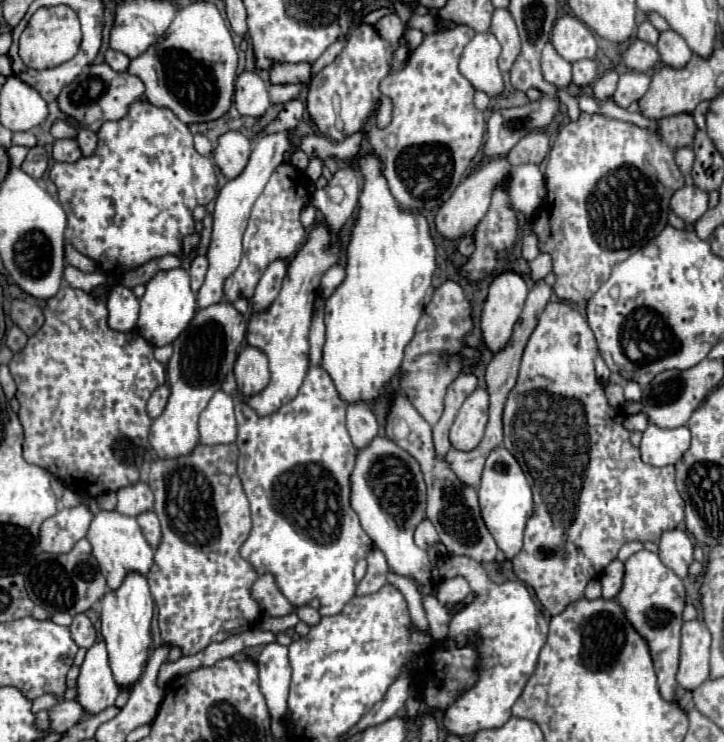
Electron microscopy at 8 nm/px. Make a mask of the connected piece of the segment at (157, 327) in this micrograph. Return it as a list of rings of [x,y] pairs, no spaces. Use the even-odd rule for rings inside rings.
[[[179,267],[171,271],[159,271],[147,285],[145,295],[141,297],[141,311],[137,329],[147,339],[151,347],[163,347],[175,341],[179,333],[189,325],[191,317],[195,315],[195,293],[189,287],[189,273]]]

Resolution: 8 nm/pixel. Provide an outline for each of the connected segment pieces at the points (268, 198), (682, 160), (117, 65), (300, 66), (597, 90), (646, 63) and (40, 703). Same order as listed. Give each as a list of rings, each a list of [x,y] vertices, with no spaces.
[[[281,163],[271,175],[269,183],[265,185],[261,197],[253,205],[247,229],[243,233],[241,263],[231,273],[231,277],[227,277],[223,283],[223,301],[235,301],[239,297],[251,299],[269,263],[277,259],[289,261],[295,257],[295,253],[307,239],[307,231],[301,225],[299,215],[301,215],[301,209],[309,203],[309,199],[311,199],[309,179],[305,177],[305,173],[293,167],[291,163]]]
[[[679,149],[679,153],[677,153],[677,165],[679,165],[679,169],[683,169],[683,175],[685,175],[687,183],[693,183],[691,181],[693,161],[695,161],[695,153],[691,149]]]
[[[107,49],[105,51],[105,63],[115,69],[115,71],[125,71],[127,65],[129,65],[129,57],[119,53],[119,51],[113,51],[113,49]]]
[[[273,63],[269,69],[271,83],[309,83],[309,63]]]
[[[609,71],[609,73],[605,73],[605,75],[595,83],[595,87],[593,87],[593,95],[595,95],[595,99],[605,101],[609,95],[613,95],[613,91],[617,89],[617,81],[619,81],[617,71]]]
[[[635,39],[625,53],[621,55],[621,63],[631,69],[631,71],[643,71],[649,73],[655,69],[655,65],[659,63],[659,53],[655,53],[653,45],[647,45],[645,41]]]
[[[41,695],[41,697],[37,697],[37,699],[33,699],[33,705],[31,705],[31,711],[41,711],[41,709],[51,709],[53,705],[57,703],[57,699],[53,697],[53,695]]]

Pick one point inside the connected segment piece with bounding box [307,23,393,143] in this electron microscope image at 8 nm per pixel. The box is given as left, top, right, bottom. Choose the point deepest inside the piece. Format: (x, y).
(340, 97)

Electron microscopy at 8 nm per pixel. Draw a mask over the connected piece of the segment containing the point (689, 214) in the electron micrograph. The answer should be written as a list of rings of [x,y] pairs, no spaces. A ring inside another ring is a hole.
[[[685,185],[673,193],[671,209],[685,223],[695,223],[707,211],[707,193],[697,187]]]

